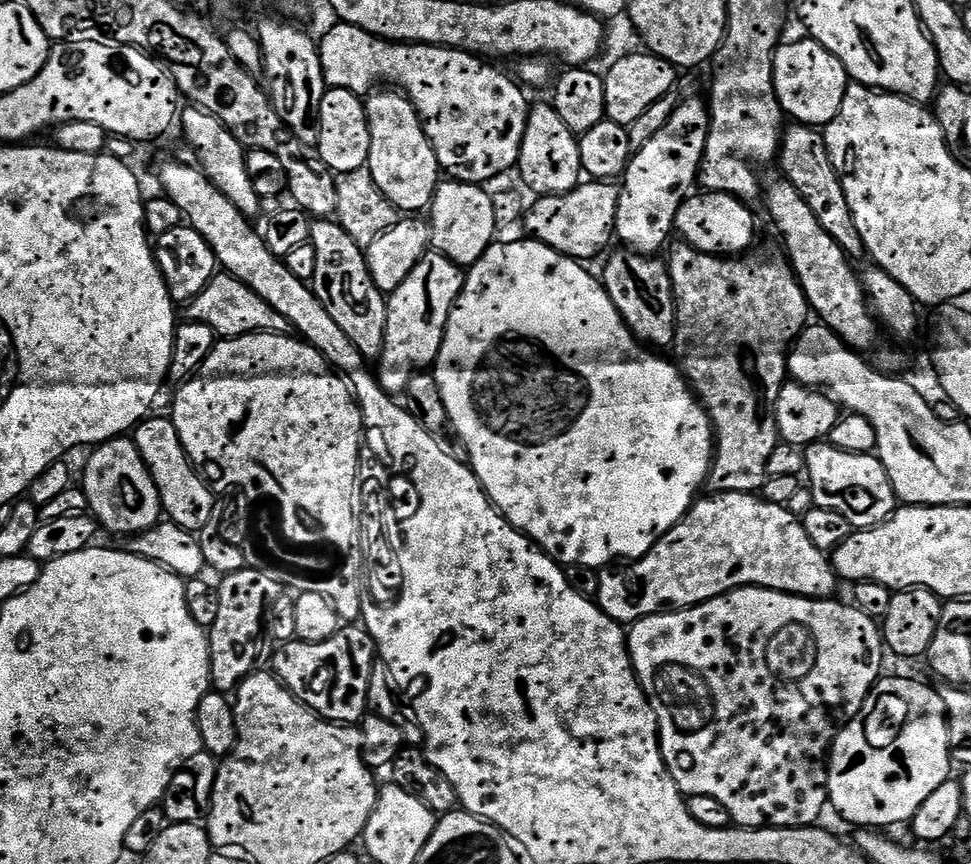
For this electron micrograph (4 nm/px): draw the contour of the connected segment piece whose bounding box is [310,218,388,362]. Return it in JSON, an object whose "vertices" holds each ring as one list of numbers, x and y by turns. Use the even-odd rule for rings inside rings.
{"vertices":[[320,218,313,223,311,243,315,244,318,254,318,266,310,282,313,294,322,306,326,306,330,318,338,322,346,338,358,346,365,361,379,361,386,338,388,302,370,274,365,249,360,248,358,242,354,242,354,238,350,238,342,225,332,218]]}

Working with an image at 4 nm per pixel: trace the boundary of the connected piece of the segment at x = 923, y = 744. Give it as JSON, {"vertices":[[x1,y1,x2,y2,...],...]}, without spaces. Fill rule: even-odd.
{"vertices":[[887,676,877,680,860,713,849,720,844,729,836,735,836,741,832,744,832,751,828,758,828,799,831,807,833,809,836,807,850,823,860,824,856,826,864,830,888,830,891,824,907,825,918,810,918,806,922,806,922,802,926,802,926,798,930,798,930,794,934,794,934,790,938,790,938,786,942,786,942,782,946,782,953,775,952,736,948,733,948,714,944,711,944,703,939,691,935,687,932,689,930,685,923,684,920,680,907,680,904,676]]}

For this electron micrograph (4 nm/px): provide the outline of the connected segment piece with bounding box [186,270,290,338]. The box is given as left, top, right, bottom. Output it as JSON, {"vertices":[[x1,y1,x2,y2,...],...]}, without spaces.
{"vertices":[[217,271,212,281,193,298,186,308,187,319,201,320,209,324,216,331,217,337,231,338,233,336,249,336,251,332,279,332,287,333,290,323,286,317,270,304,258,296,250,286,246,286,238,278,228,272]]}

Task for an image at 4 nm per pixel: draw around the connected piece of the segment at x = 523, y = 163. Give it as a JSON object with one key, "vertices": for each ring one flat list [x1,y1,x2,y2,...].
{"vertices":[[544,102,544,104,533,103,528,109,528,121,526,122,526,134,522,138,522,146,520,147,520,162,518,165,518,173,524,179,524,184,529,188,530,191,536,192,537,197,541,196,561,196,566,194,570,190,574,190,577,184,581,183,582,180,582,169,580,166,580,141,578,139,577,133,570,130,570,126,566,126,566,122,562,122,562,118,558,118,558,110,552,107,551,103]]}

